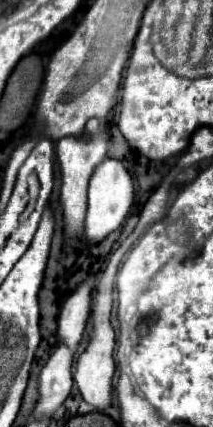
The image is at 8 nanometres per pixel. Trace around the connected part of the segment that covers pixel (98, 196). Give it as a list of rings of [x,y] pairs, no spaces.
[[[106,158],[92,174],[90,188],[88,188],[88,212],[86,212],[86,242],[98,244],[102,242],[110,232],[114,232],[126,218],[134,198],[134,186],[132,178],[126,172],[126,168],[112,158]]]

